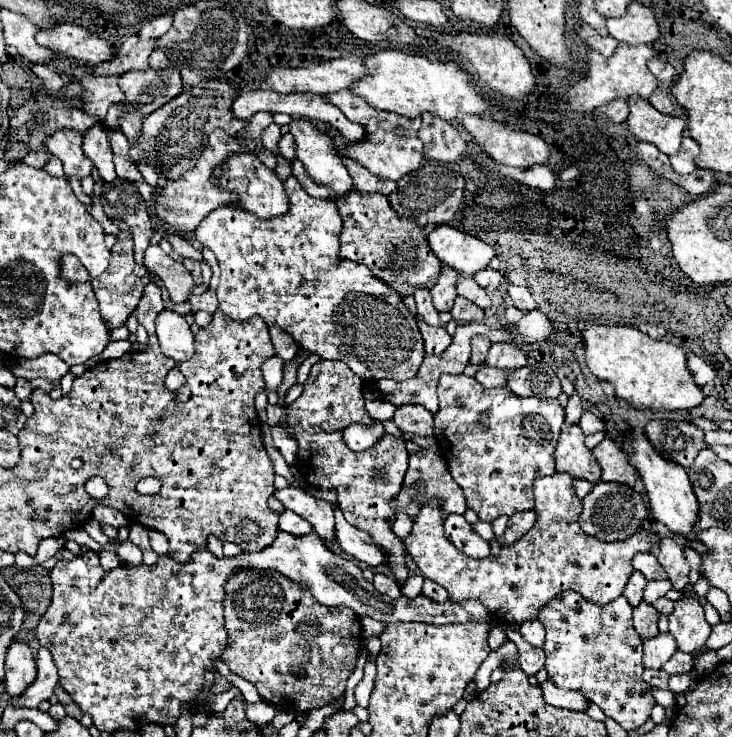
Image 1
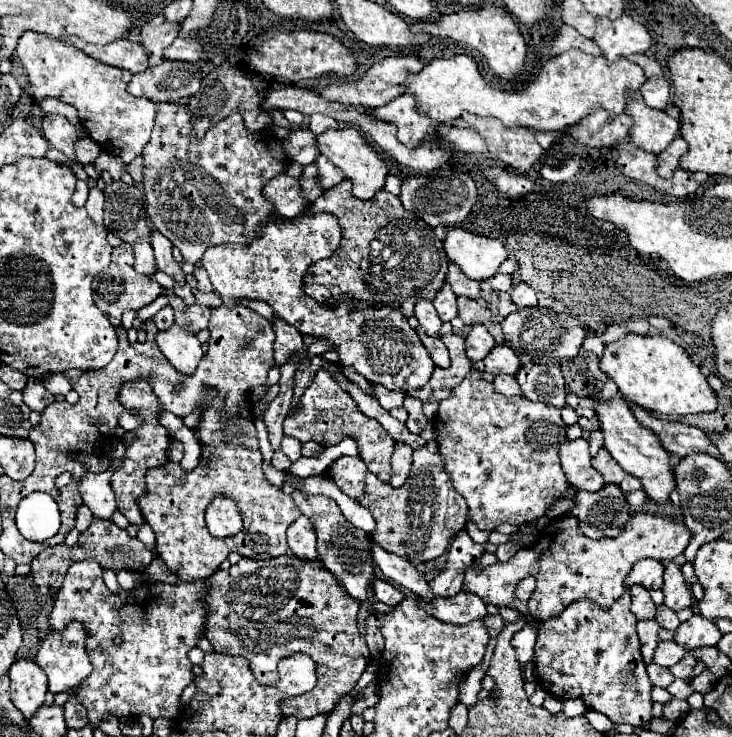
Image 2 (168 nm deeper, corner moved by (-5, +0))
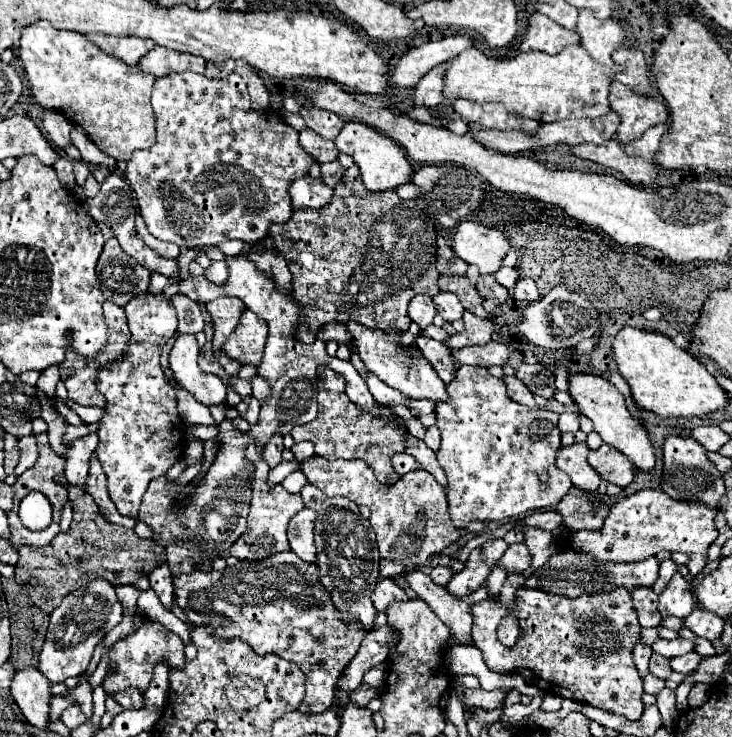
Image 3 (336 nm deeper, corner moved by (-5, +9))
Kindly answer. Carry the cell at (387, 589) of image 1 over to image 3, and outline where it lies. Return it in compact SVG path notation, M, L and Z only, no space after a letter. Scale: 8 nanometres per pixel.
M381 580L373 592L373 604L379 612L385 612L389 604L393 604L395 600L407 600L407 594L393 582L393 580Z

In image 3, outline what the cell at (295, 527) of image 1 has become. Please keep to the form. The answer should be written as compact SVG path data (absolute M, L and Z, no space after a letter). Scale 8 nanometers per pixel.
M299 510L289 522L289 544L291 550L305 562L315 562L315 544L313 544L313 524L315 512L313 510Z

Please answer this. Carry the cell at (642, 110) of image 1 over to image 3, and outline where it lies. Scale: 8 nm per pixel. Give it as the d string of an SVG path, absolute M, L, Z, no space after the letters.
M621 82L611 84L611 110L619 114L621 124L619 124L619 138L621 140L635 140L639 138L647 128L667 122L669 112L665 104L649 98L649 96L639 96L631 88L627 88Z

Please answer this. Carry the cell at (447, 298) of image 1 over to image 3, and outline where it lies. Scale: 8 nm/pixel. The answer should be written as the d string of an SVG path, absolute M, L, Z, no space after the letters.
M439 292L437 296L433 296L433 302L445 322L455 322L463 314L463 306L461 306L459 298L455 298L455 294L451 294L451 292Z

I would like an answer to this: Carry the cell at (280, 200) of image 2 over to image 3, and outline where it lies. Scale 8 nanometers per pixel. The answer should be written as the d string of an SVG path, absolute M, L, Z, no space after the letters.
M303 176L303 178L295 180L295 184L291 182L289 194L291 194L291 202L293 202L295 210L299 210L299 208L315 208L317 210L331 202L333 188L329 188L323 180Z

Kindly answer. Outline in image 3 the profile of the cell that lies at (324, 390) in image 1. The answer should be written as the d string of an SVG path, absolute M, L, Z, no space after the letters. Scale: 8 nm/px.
M329 366L317 368L317 384L319 384L319 416L303 426L295 426L291 436L295 442L311 442L315 446L315 456L323 456L327 460L365 460L369 468L375 472L377 480L383 484L395 484L399 480L399 474L393 470L391 458L397 452L405 452L405 440L403 428L405 422L395 414L395 424L387 424L387 420L379 420L379 416L369 414L361 408L357 408L345 394L345 378L337 372L333 372Z

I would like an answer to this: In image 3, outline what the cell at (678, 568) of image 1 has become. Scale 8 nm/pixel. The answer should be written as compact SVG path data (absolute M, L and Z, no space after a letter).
M677 572L671 578L669 586L659 594L659 614L661 618L667 616L685 618L693 608L695 608L695 600L689 590L689 582Z

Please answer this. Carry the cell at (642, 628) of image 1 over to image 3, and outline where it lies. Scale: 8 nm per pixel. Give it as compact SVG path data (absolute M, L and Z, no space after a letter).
M641 642L633 650L633 662L635 662L635 668L637 668L637 672L639 672L641 678L645 678L649 674L647 664L649 664L649 656L651 654L653 654L653 650L649 646L643 646Z

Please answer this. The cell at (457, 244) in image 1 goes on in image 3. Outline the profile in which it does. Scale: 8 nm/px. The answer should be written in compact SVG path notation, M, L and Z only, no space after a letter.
M461 222L453 238L455 254L475 264L481 274L495 274L509 248L509 240L499 230L475 222Z

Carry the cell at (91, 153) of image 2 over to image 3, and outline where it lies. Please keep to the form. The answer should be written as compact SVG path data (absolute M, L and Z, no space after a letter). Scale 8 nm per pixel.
M45 110L43 116L43 130L47 132L47 138L59 146L65 148L69 142L69 130L71 130L71 122L61 114L61 112L53 112L53 110Z

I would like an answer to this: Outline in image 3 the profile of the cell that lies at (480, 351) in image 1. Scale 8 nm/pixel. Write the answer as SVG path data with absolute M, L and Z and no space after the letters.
M469 310L463 312L463 322L465 322L465 330L457 336L453 336L451 344L453 348L463 348L463 346L475 346L475 344L487 344L491 340L493 334L493 324L489 318L479 318L475 314L471 314Z

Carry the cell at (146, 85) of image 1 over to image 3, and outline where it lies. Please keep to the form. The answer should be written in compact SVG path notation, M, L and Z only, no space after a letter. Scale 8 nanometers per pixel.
M155 46L149 54L145 54L139 62L139 68L151 72L155 76L167 76L171 72L205 72L205 60L193 54L183 54L177 50L169 50L163 46Z

